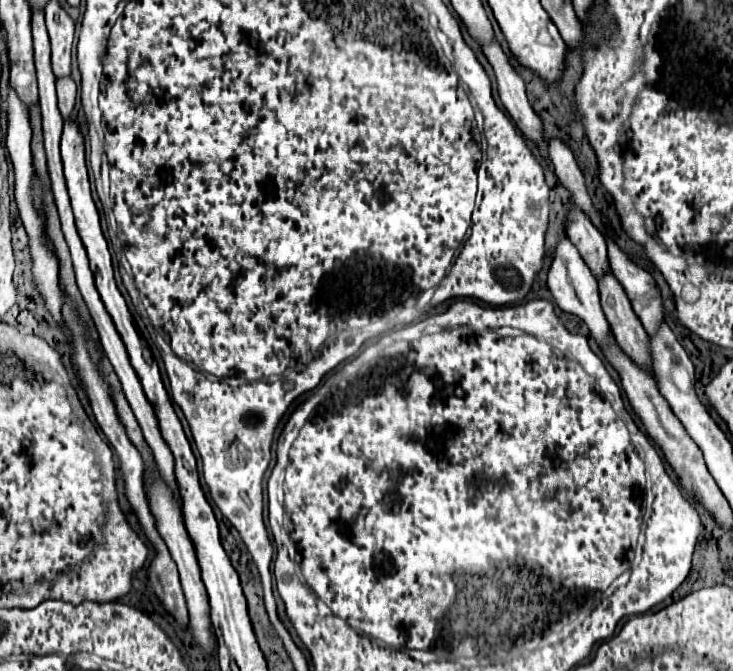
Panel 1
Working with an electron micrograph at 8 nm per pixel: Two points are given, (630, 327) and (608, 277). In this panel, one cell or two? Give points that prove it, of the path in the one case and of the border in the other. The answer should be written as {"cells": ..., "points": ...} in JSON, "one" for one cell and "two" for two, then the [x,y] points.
{"cells":"one","points":[[618,302]]}

